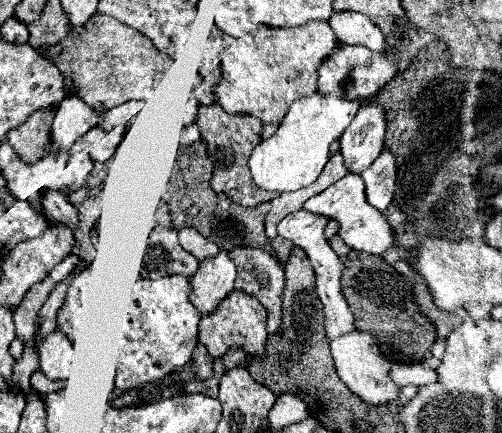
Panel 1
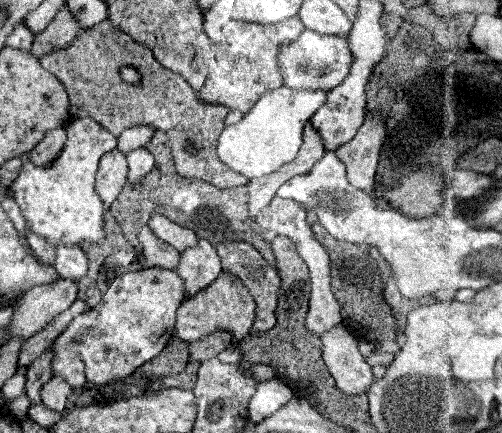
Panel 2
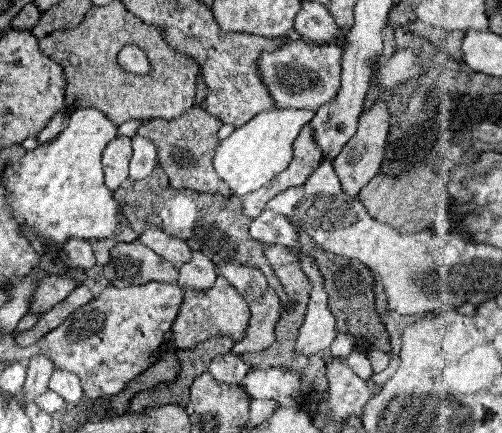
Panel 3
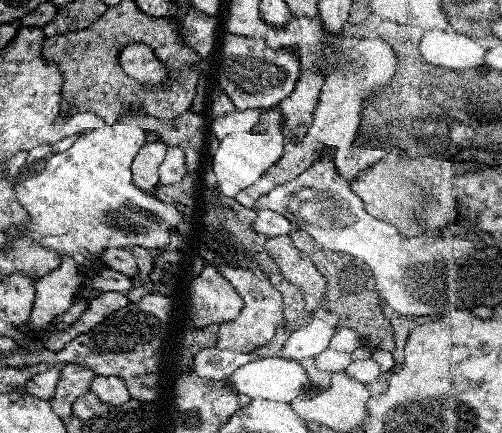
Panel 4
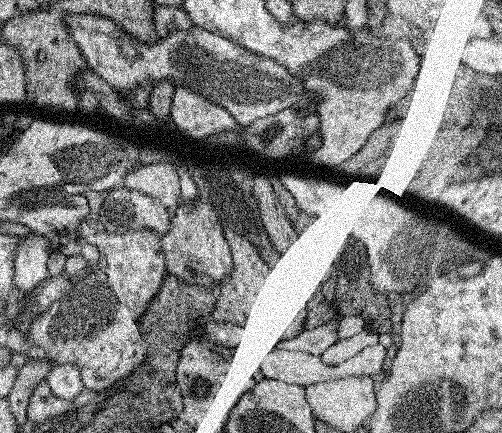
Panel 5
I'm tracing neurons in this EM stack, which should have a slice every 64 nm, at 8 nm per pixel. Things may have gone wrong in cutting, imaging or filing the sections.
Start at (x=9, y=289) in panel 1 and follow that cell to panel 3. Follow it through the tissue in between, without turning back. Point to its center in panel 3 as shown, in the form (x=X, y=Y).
(x=53, y=288)

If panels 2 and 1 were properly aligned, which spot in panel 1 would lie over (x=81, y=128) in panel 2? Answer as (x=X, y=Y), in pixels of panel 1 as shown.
(x=66, y=109)

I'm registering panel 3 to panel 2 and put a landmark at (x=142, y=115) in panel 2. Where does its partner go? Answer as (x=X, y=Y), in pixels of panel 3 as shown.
(x=147, y=102)

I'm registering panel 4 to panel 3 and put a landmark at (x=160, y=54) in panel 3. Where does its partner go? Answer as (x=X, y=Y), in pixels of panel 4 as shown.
(x=164, y=57)

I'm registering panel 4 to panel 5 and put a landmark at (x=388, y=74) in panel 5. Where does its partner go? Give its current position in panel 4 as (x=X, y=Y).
(x=369, y=69)

